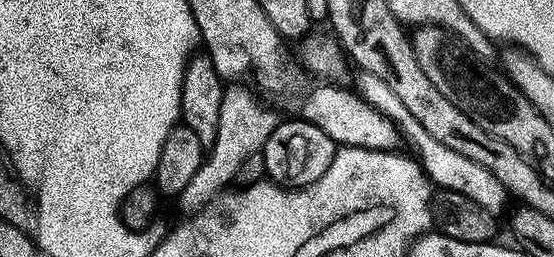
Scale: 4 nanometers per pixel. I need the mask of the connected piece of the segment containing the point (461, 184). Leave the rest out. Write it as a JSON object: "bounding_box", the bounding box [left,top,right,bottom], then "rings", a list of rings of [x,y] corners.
{"bounding_box":[395,109,511,216],"rings":[[[403,109],[398,110],[395,119],[399,124],[399,131],[404,142],[406,139],[417,150],[415,158],[421,164],[421,170],[429,178],[430,184],[436,185],[438,188],[441,186],[442,192],[463,193],[463,197],[471,197],[471,201],[483,205],[483,209],[487,209],[492,215],[500,216],[502,214],[501,210],[511,202],[511,196],[503,185],[503,181],[496,179],[489,170],[483,169],[483,165],[478,165],[475,161],[463,157],[463,153],[455,153],[455,149],[447,149],[447,145],[435,141],[435,137],[431,137],[431,133],[427,133],[427,129],[423,129],[423,125],[419,125],[419,121],[415,121],[415,117],[411,117],[411,113],[407,113]]]}

